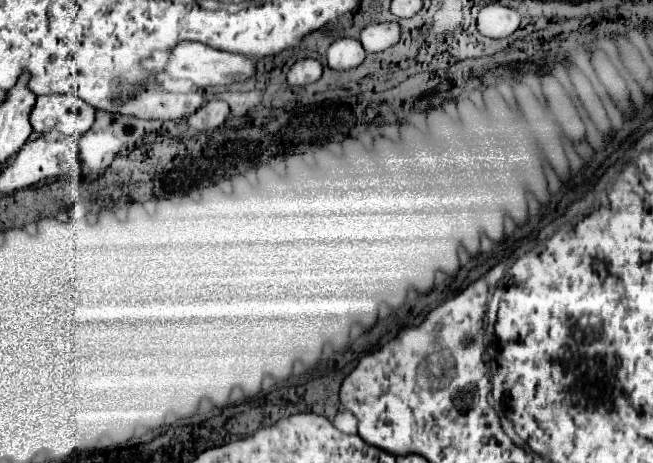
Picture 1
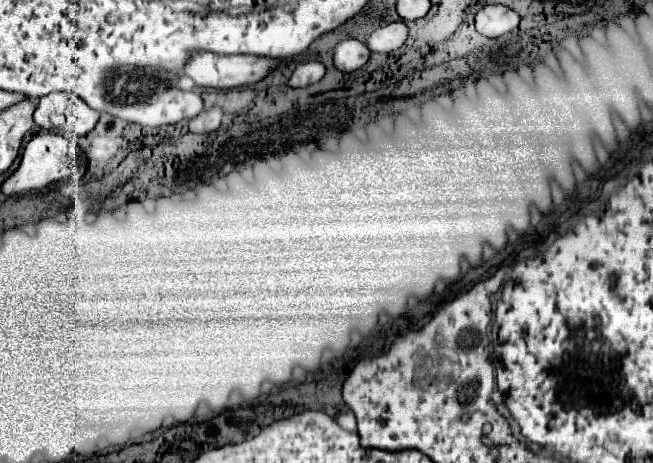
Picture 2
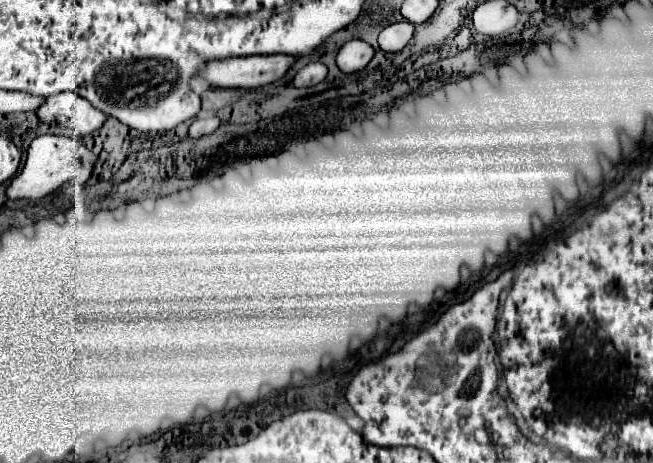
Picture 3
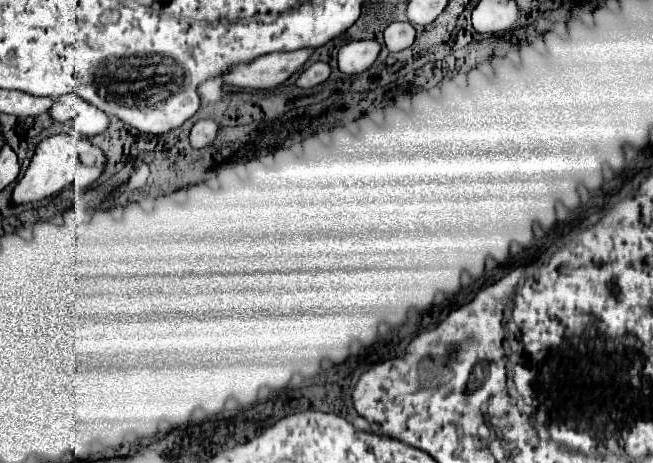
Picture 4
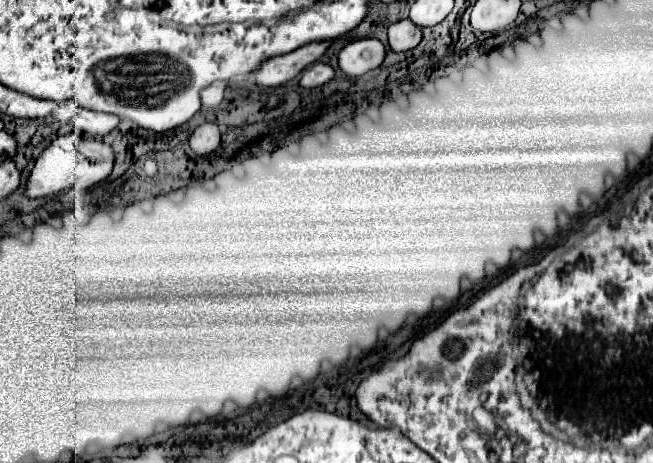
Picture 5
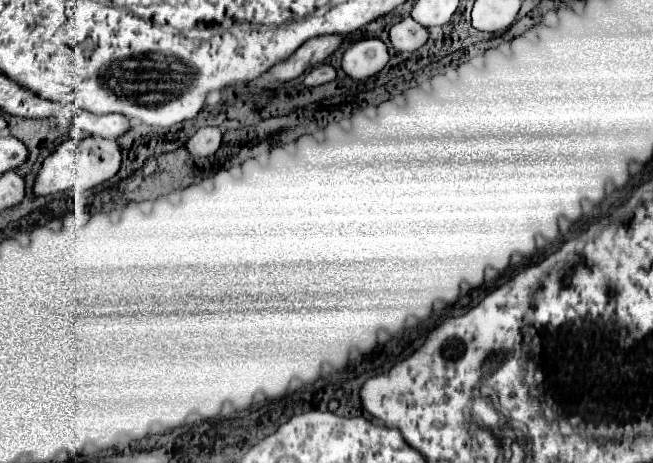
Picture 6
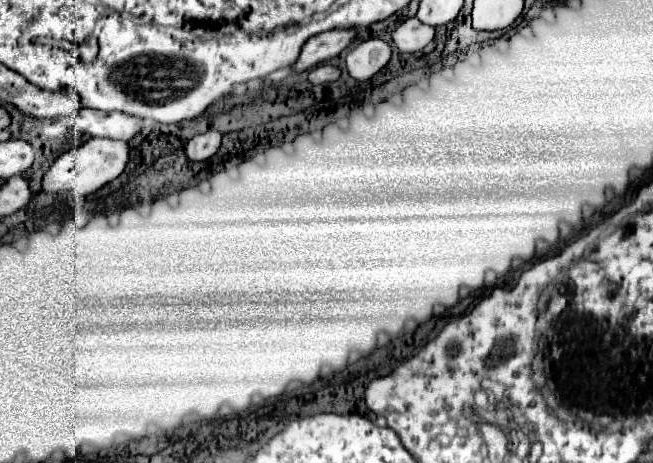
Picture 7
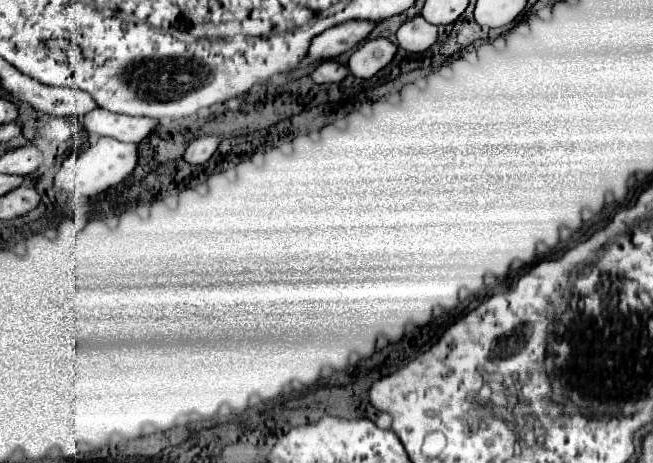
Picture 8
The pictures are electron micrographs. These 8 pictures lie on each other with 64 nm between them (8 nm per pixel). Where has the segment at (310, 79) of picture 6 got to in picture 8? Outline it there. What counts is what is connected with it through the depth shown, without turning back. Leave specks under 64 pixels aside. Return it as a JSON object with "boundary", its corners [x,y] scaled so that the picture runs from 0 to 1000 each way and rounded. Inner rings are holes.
{"boundary":[[[499,130],[499,134],[493,134],[493,138],[487,138],[481,147],[481,156],[475,160],[475,168],[484,181],[508,181],[508,177],[524,177],[530,160],[533,160],[530,143],[511,134],[511,130]]]}

